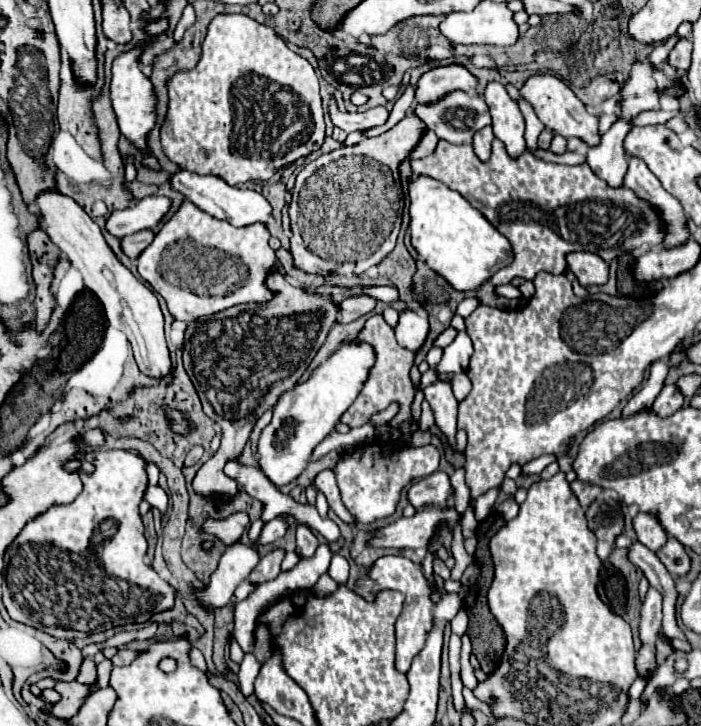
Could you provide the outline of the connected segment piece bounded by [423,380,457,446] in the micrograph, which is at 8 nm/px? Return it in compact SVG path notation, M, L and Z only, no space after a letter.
M437 380L429 384L425 390L425 400L431 404L435 414L435 424L447 436L449 444L455 446L455 432L457 432L457 400L451 390L449 380Z

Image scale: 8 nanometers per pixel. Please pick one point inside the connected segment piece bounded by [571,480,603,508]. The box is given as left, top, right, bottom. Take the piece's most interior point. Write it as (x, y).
(586, 493)

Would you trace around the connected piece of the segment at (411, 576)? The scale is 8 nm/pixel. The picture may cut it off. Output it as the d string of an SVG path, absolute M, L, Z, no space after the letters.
M383 556L379 558L371 572L367 574L365 580L361 580L353 590L357 594L361 594L363 598L367 600L373 600L373 594L379 592L379 590L399 590L401 594L405 594L405 602L403 602L403 612L399 614L397 618L397 624L395 624L395 630L397 630L397 658L395 658L395 668L403 674L407 674L409 666L411 666L411 660L421 652L425 640L427 640L427 634L437 618L437 622L449 622L457 616L457 612L463 608L463 598L459 594L449 594L449 596L443 596L441 602L433 604L429 600L429 594L431 594L431 588L421 572L421 568L417 564L413 564L411 560L403 558L403 556Z

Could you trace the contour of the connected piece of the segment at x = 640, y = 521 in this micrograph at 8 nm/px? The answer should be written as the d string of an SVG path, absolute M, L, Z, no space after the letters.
M639 512L633 520L633 528L635 528L637 540L653 552L657 552L667 542L667 532L661 526L659 518L655 518L655 514Z

